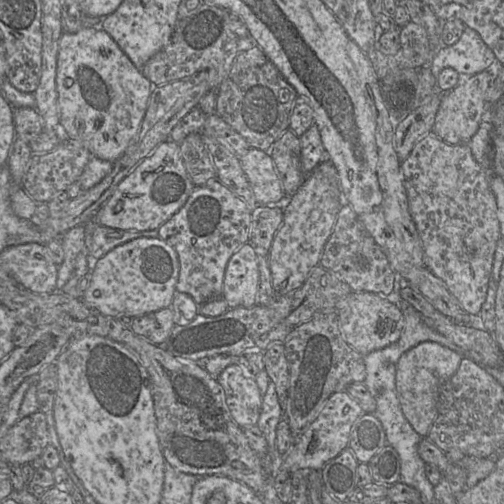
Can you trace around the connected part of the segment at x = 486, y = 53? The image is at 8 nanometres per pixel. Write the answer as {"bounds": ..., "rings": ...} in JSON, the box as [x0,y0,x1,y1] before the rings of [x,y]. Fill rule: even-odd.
{"bounds":[429,27,503,78],"rings":[[[465,27],[455,44],[440,46],[429,64],[435,78],[445,68],[452,68],[461,75],[473,76],[483,71],[490,71],[495,66],[503,65],[497,63],[493,51],[470,27]]]}

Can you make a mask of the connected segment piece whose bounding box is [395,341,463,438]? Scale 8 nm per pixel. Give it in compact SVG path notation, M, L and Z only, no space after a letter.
M431 341L418 344L399 358L395 381L401 410L422 438L427 437L437 416L440 387L455 374L462 358L457 352Z

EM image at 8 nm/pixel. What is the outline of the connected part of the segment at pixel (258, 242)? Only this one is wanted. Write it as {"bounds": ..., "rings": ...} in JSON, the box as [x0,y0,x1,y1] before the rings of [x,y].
{"bounds":[249,205,284,256],"rings":[[[258,205],[251,212],[249,243],[258,256],[268,256],[274,237],[282,225],[284,210],[275,206]]]}

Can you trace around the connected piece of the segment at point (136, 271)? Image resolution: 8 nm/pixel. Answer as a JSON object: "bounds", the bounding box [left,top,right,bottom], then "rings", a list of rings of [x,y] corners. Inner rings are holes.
{"bounds":[83,237,179,318],"rings":[[[139,237],[125,242],[100,258],[92,272],[92,279],[83,300],[107,317],[135,318],[170,307],[176,293],[179,258],[175,249],[159,237]]]}

